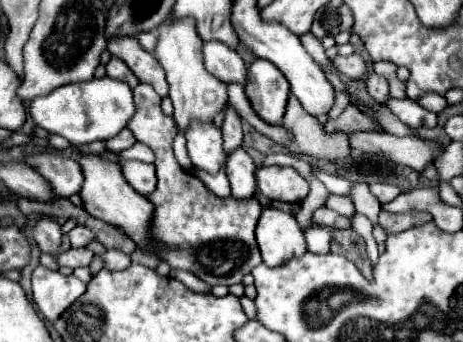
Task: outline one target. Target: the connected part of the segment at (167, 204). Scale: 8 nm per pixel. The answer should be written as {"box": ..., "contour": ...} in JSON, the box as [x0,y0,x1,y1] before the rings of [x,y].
{"box":[127,83,261,287],"contour":[[[139,83],[133,89],[133,95],[137,113],[127,127],[139,143],[145,143],[155,153],[157,189],[149,195],[149,199],[155,205],[153,237],[157,237],[159,243],[165,243],[165,261],[173,269],[195,273],[209,285],[229,287],[233,283],[241,283],[241,279],[261,263],[261,253],[255,241],[255,225],[261,215],[261,203],[255,197],[243,201],[233,197],[219,199],[191,173],[181,171],[181,165],[175,161],[171,149],[177,135],[175,119],[163,115],[161,97],[151,85]]]}

